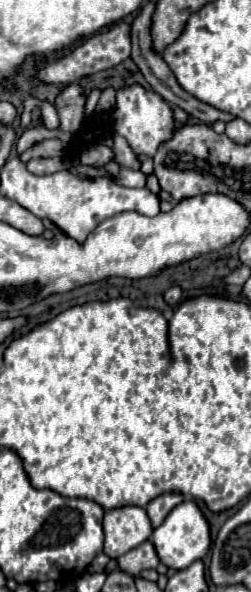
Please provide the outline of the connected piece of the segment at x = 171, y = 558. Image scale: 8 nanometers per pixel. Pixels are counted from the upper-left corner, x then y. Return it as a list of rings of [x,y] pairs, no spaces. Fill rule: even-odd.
[[[185,499],[175,509],[171,509],[171,513],[165,517],[165,521],[153,531],[151,541],[157,549],[161,563],[165,563],[169,569],[185,569],[193,561],[207,555],[207,551],[211,547],[209,521],[205,519],[203,511],[199,509],[199,505],[193,499]]]

